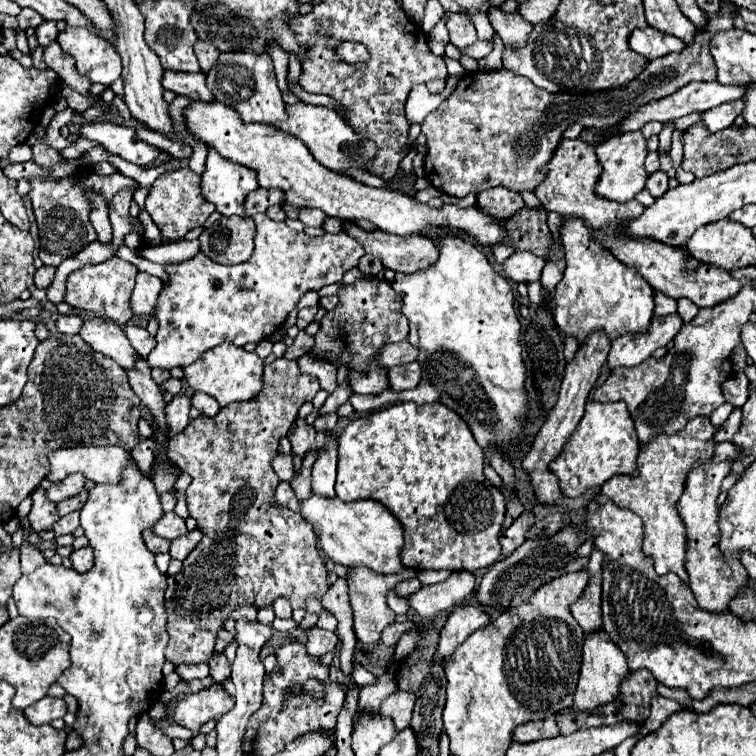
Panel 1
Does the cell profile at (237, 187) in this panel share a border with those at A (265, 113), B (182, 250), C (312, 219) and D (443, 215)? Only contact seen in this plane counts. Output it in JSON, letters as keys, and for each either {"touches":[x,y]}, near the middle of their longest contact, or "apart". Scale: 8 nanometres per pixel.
{"A":"apart","B":"apart","C":"apart","D":{"touches":[236,163]}}

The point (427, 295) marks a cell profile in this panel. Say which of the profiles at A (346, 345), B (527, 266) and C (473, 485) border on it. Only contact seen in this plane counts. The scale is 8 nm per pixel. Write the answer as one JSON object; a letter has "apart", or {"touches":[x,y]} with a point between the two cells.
{"A":{"touches":[401,308]},"B":{"touches":[503,274]},"C":{"touches":[427,403]}}

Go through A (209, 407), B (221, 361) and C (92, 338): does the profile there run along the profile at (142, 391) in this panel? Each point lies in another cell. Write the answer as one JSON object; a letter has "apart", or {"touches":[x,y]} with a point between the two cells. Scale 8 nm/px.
{"A":"apart","B":"apart","C":{"touches":[132,364]}}

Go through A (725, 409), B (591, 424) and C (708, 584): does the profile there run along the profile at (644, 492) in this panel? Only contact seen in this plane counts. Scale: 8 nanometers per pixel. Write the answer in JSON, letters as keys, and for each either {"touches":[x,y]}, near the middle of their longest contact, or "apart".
{"A":{"touches":[711,422]},"B":{"touches":[626,474]},"C":{"touches":[681,519]}}

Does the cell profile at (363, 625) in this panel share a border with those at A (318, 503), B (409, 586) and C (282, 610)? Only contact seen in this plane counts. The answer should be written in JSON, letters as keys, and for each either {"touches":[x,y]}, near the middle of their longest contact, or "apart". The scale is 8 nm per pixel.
{"A":{"touches":[375,571]},"B":{"touches":[403,581]},"C":"apart"}

